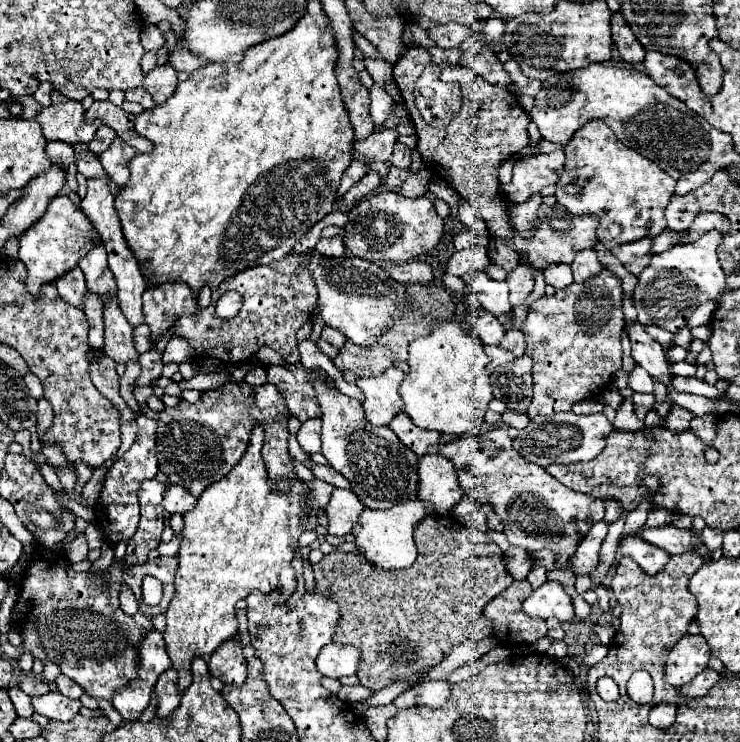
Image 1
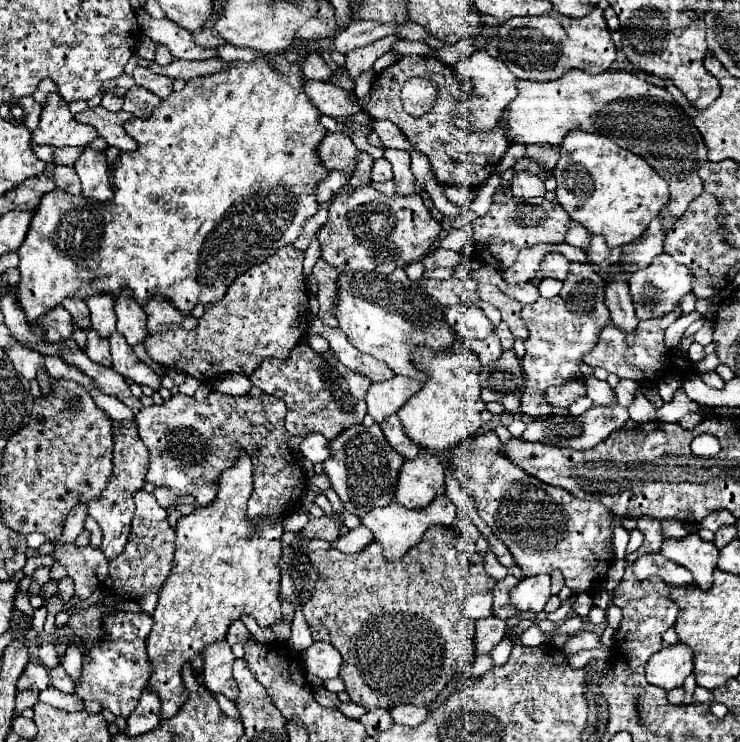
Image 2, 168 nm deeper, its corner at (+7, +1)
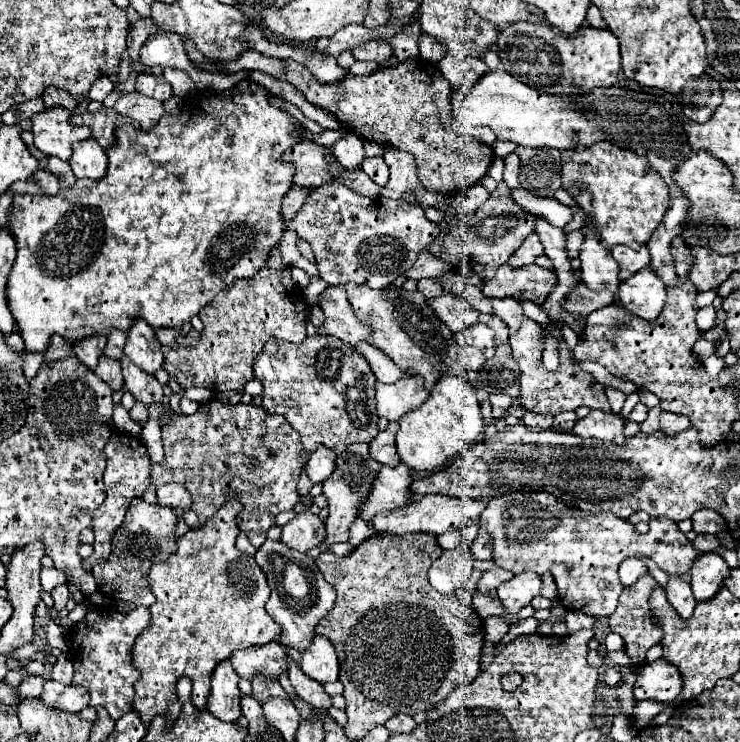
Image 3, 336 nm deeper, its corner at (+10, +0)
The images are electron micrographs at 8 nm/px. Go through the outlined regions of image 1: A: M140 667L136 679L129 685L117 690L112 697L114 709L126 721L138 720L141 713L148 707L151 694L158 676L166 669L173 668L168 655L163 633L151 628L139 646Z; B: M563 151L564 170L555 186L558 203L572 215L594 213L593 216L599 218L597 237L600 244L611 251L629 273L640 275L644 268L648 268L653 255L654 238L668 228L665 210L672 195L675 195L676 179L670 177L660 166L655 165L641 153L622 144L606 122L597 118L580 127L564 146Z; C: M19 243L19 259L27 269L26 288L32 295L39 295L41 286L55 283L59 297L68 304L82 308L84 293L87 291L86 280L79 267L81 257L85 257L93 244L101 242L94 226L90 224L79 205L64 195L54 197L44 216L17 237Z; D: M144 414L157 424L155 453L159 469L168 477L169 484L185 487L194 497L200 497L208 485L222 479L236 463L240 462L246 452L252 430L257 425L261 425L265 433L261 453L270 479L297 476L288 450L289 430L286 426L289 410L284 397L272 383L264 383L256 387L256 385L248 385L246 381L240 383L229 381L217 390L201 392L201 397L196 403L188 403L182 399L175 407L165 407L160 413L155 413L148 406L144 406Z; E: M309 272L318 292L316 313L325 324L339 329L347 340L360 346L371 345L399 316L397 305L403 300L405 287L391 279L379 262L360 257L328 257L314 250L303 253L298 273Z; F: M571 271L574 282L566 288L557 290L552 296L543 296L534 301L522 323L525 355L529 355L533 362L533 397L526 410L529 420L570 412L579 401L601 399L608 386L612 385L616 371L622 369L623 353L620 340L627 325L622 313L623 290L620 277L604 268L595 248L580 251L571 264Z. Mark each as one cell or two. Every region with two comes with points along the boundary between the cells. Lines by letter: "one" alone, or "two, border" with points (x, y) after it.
A: one
B: two, border (653, 238), (651, 236), (644, 236), (641, 239), (623, 242), (610, 250)
C: two, border (77, 265), (67, 270), (53, 282)
D: one
E: one
F: two, border (604, 269), (602, 268), (582, 282), (574, 282)

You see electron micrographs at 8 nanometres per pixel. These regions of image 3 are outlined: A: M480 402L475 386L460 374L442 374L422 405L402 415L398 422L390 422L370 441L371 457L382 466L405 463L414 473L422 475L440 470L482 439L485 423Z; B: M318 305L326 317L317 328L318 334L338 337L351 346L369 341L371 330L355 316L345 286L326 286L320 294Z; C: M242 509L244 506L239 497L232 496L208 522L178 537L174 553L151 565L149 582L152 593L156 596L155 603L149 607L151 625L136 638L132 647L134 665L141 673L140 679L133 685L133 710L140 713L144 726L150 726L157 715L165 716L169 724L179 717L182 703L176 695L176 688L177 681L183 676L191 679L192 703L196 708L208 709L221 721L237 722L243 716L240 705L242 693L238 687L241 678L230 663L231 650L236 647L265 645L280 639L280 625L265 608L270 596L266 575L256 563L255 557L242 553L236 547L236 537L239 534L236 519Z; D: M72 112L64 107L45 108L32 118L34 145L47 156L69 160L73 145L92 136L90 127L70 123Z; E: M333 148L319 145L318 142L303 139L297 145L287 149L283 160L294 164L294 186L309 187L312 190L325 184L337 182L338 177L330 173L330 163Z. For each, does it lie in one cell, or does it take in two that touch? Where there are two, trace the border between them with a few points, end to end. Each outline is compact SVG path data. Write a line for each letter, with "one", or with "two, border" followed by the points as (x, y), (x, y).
A: two, border (398, 422), (394, 444), (400, 461)
B: one
C: two, border (228, 660), (220, 660), (210, 673), (209, 693), (205, 707)
D: one
E: one

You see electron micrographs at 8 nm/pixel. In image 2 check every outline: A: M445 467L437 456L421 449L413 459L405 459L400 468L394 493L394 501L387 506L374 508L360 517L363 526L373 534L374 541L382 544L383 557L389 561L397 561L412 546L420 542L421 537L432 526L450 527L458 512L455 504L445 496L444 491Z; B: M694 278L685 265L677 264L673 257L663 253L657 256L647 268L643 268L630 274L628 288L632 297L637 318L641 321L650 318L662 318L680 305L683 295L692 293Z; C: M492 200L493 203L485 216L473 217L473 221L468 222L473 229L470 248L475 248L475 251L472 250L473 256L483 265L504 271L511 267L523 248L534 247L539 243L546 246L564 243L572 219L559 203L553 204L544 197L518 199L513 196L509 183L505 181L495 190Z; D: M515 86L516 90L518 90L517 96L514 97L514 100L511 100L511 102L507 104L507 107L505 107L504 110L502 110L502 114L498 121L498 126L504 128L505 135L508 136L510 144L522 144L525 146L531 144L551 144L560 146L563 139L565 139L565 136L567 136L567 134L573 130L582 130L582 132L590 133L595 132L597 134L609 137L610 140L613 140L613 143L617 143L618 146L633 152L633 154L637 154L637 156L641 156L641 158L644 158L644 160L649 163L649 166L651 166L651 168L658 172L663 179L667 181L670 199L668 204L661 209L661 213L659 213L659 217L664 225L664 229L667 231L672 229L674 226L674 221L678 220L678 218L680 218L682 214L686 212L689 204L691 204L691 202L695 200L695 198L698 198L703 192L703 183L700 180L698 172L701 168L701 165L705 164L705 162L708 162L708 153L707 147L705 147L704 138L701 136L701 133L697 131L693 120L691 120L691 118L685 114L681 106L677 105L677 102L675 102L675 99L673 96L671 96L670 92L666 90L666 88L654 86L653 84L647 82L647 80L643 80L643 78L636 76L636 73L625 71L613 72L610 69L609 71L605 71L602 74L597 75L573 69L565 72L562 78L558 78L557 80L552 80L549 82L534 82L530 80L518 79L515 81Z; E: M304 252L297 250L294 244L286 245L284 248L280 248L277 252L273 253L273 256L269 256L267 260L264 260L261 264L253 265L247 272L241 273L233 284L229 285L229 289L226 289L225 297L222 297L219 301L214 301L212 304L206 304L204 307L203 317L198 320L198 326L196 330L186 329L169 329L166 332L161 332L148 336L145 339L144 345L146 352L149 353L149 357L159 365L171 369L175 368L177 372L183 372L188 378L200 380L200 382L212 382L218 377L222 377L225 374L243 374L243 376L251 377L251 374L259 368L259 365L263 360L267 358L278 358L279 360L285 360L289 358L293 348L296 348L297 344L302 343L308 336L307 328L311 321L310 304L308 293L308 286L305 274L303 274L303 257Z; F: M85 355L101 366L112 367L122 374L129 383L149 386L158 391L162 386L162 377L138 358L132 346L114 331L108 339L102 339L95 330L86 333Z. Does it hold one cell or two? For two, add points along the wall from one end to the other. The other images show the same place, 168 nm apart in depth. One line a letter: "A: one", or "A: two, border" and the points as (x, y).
A: two, border (442, 492), (429, 503), (418, 508), (407, 508), (394, 501)
B: one
C: one
D: one
E: one
F: two, border (108, 339), (110, 353), (112, 366)

